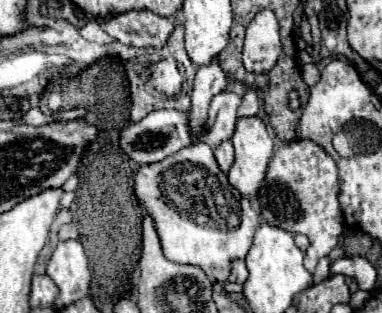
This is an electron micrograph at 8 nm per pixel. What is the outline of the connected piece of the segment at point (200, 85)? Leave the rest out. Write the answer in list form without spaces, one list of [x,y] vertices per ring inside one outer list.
[[[218,57],[212,61],[212,65],[202,65],[196,71],[194,79],[194,93],[192,93],[192,107],[190,107],[190,127],[202,129],[208,113],[208,105],[214,95],[222,93],[226,89],[226,73],[222,71]]]

